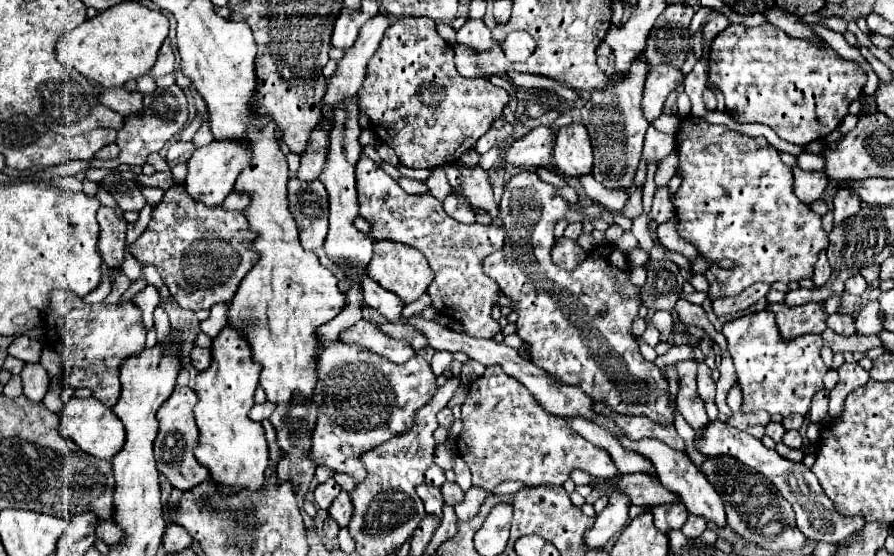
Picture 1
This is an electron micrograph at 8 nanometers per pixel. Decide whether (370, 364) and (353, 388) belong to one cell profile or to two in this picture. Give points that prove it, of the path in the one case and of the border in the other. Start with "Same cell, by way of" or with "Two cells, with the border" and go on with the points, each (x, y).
Same cell, by way of (368, 380)

